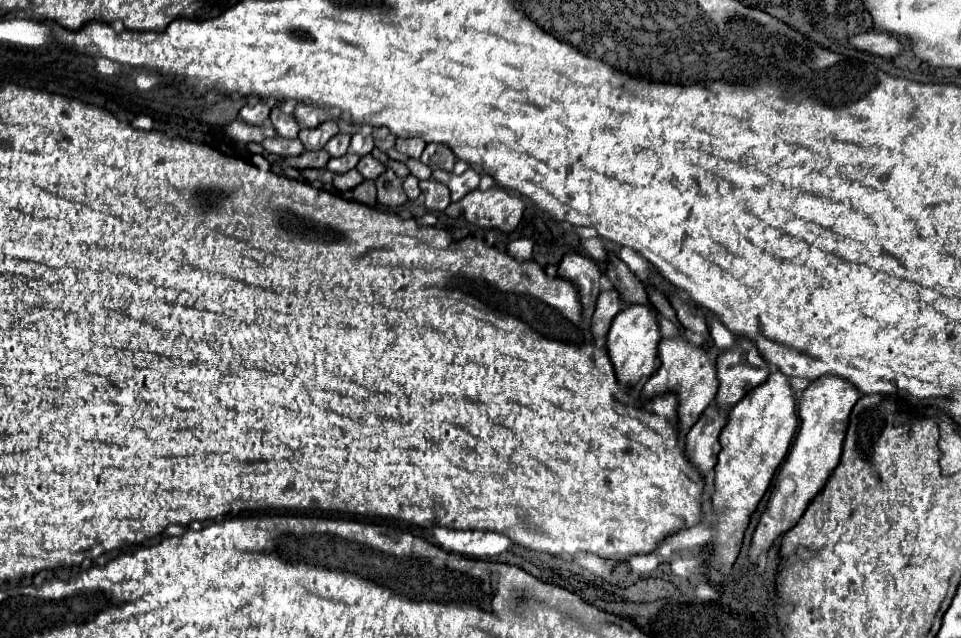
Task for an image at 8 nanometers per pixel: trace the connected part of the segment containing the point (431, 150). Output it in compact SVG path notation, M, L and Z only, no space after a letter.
M430 143L430 145L426 145L420 161L424 161L424 165L428 165L428 167L432 167L432 169L452 171L456 157L454 157L454 153L452 153L446 145Z

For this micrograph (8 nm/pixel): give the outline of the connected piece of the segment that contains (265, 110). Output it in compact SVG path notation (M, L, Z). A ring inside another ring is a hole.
M256 101L240 109L240 117L250 125L264 125L264 121L268 121L268 115L270 107L264 101Z

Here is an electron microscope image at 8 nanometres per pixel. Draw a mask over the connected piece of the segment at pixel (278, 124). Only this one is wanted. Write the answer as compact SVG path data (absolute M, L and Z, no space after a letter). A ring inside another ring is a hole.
M274 107L274 109L272 109L270 121L272 121L272 125L274 125L274 129L278 131L280 137L284 137L284 139L296 139L296 137L298 137L300 127L298 127L296 119L294 119L292 115L282 113L280 107Z

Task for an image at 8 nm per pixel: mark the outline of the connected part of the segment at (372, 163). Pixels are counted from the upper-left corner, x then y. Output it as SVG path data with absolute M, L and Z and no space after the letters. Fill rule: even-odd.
M364 155L362 159L360 159L360 163L358 163L358 167L356 167L360 173L362 173L362 177L364 179L376 179L380 173L384 173L384 165L380 163L380 161L376 161L372 155Z

